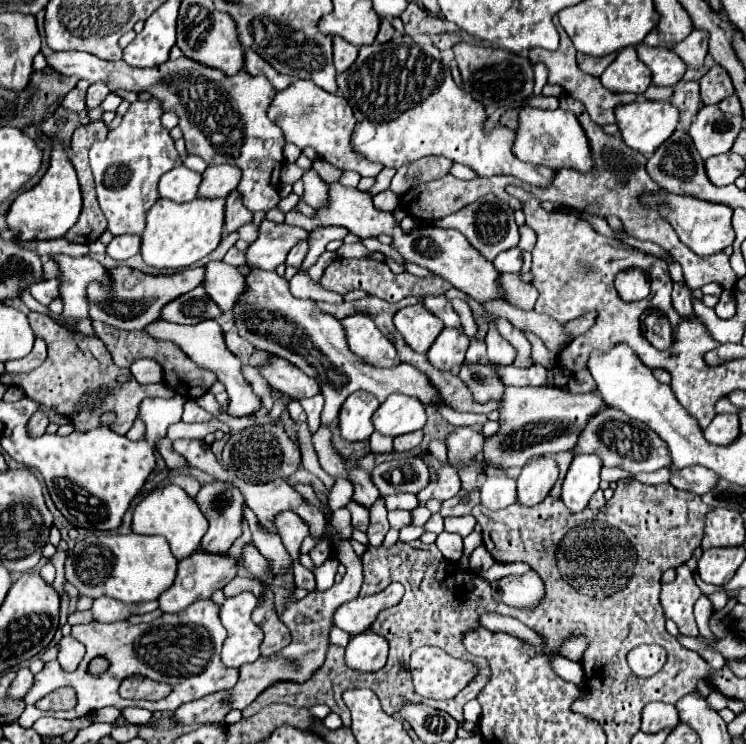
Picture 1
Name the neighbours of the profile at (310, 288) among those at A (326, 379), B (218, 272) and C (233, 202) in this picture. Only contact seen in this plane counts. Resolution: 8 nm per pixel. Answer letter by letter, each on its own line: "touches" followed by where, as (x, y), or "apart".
A: touches (296, 296)
B: apart
C: apart

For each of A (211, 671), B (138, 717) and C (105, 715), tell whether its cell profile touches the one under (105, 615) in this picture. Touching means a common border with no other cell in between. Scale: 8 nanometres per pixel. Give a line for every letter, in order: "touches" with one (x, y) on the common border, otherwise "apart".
A: touches (109, 622)
B: apart
C: apart

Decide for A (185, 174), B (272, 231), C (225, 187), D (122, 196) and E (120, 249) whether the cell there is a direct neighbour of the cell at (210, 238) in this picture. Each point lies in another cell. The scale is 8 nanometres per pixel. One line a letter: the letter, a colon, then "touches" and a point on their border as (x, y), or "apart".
A: touches (177, 202)
B: apart
C: touches (210, 198)
D: touches (144, 216)
E: touches (140, 244)

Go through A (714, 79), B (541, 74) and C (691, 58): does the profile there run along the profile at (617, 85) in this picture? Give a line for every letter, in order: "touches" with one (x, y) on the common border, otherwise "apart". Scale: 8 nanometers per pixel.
A: apart
B: apart
C: apart

